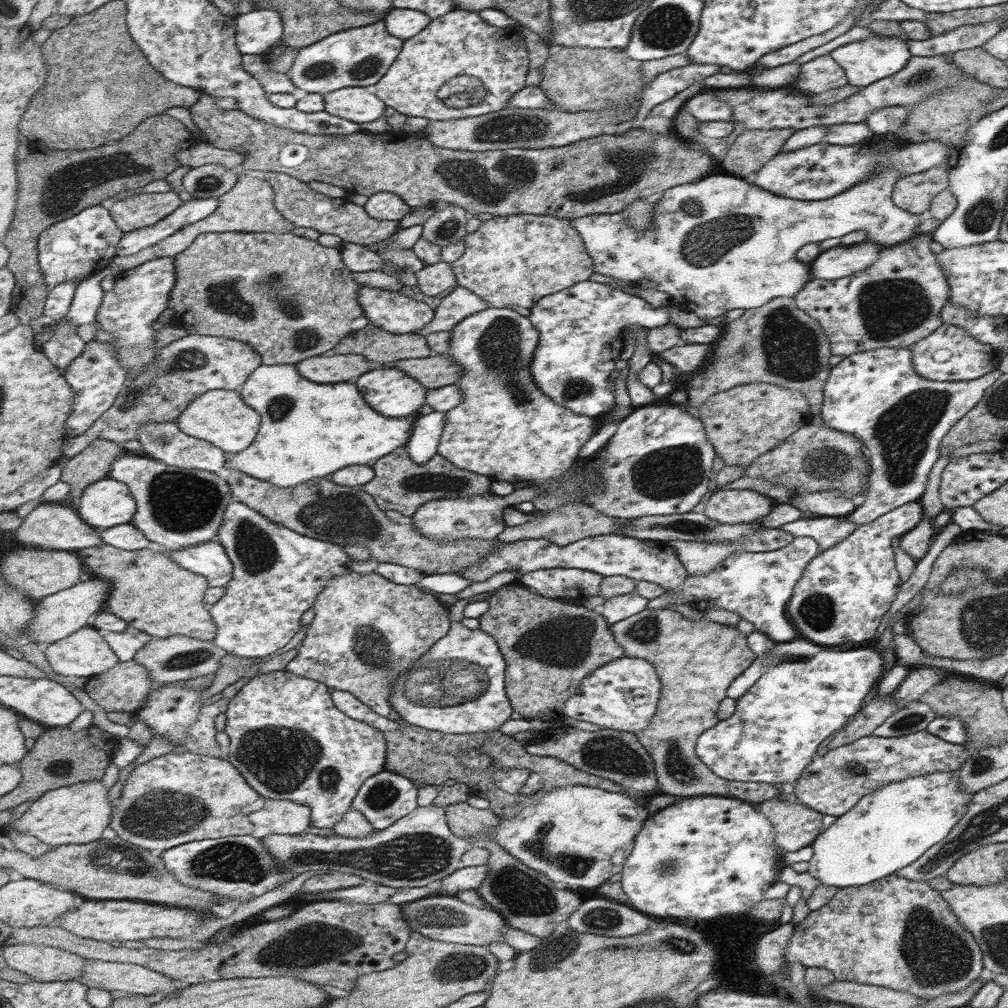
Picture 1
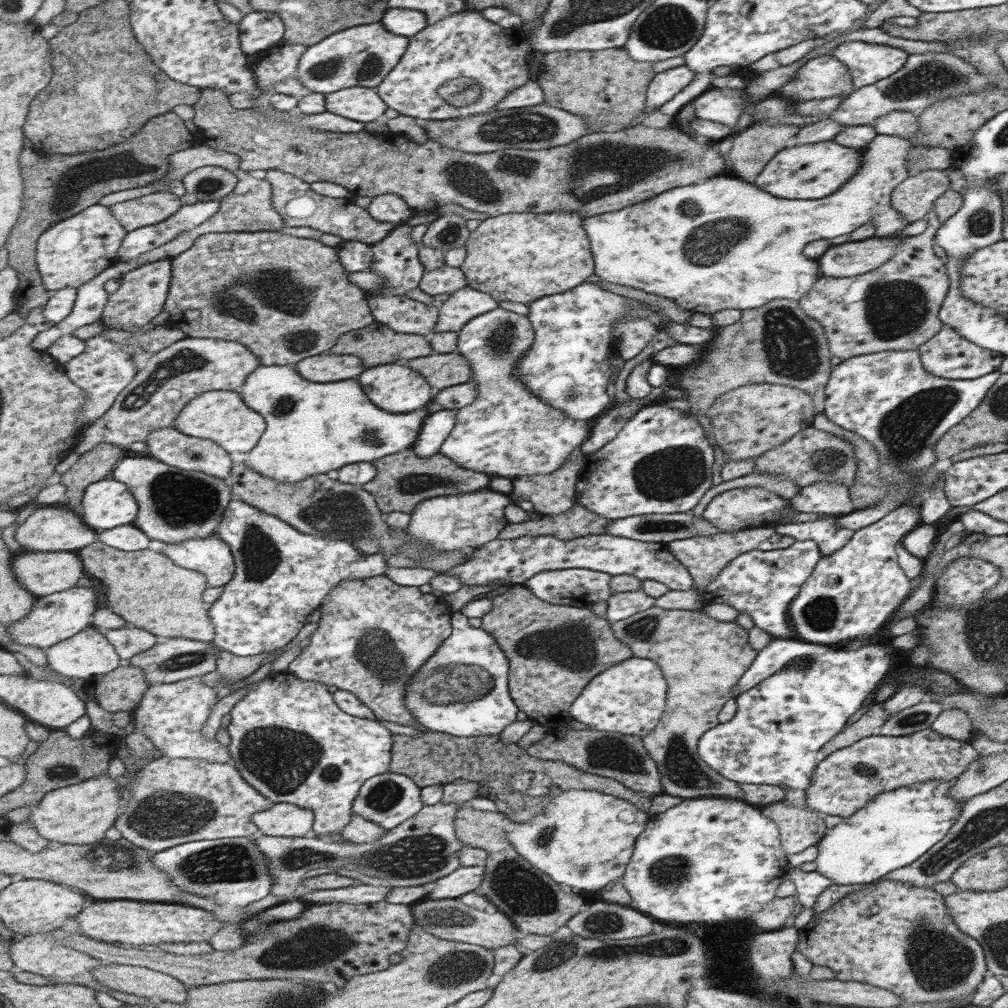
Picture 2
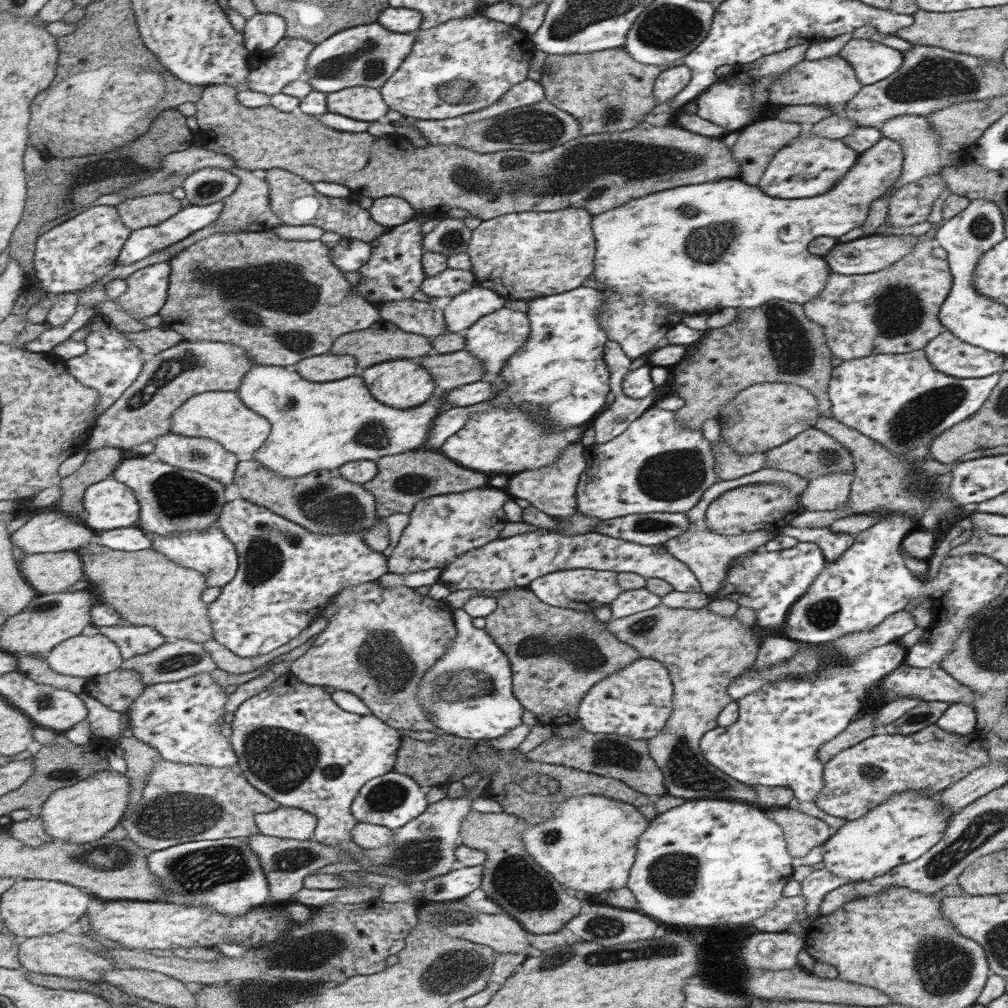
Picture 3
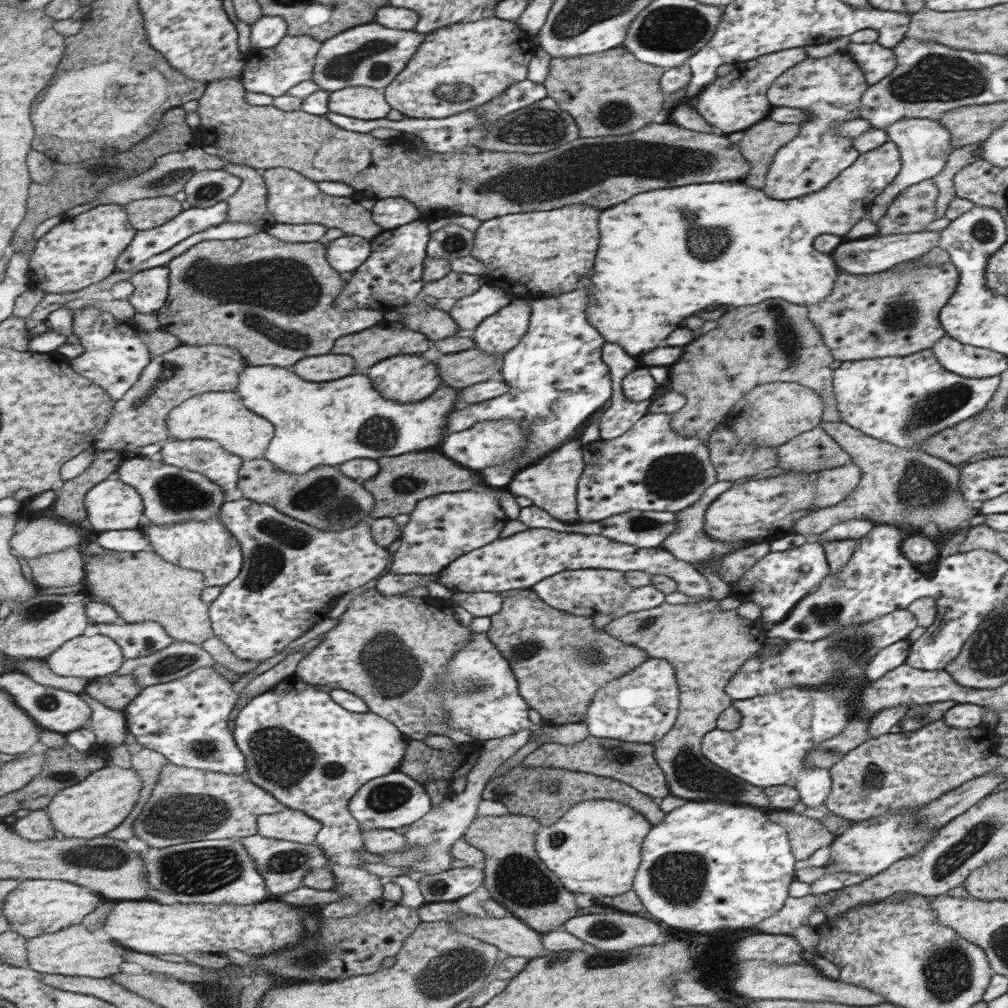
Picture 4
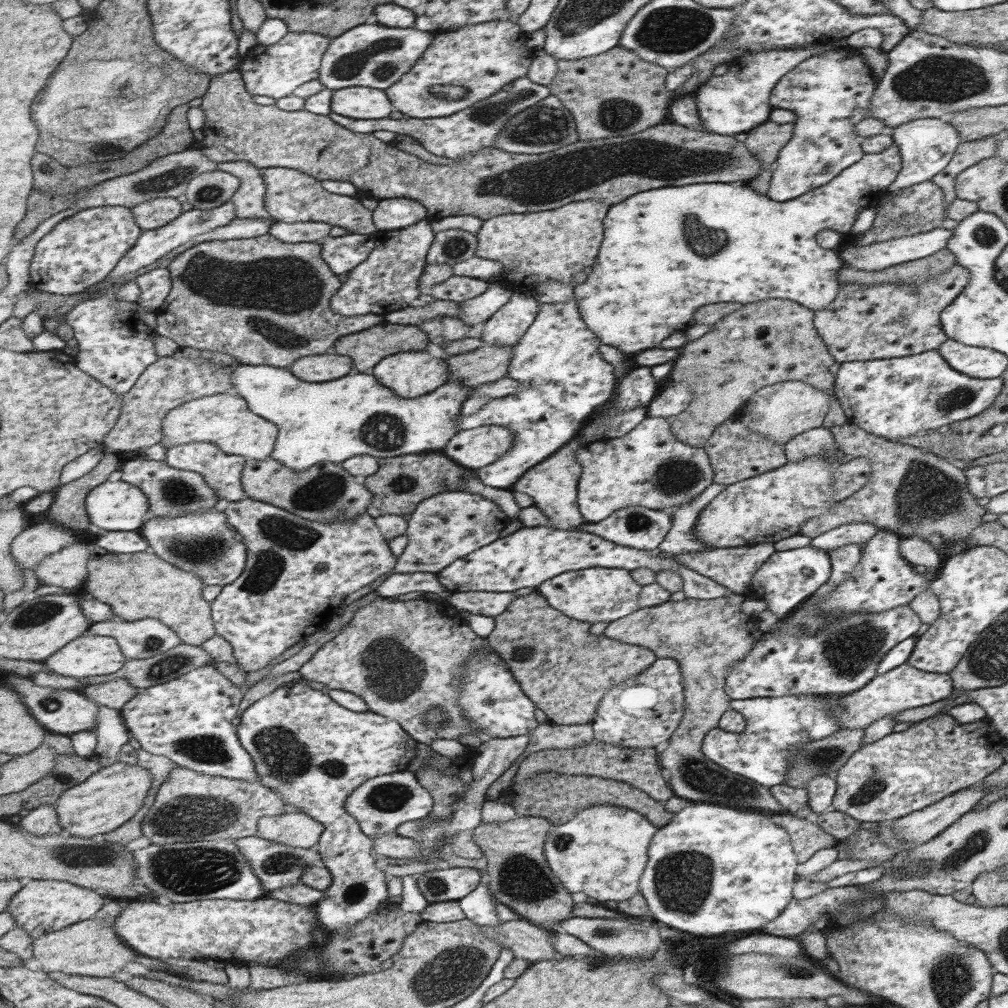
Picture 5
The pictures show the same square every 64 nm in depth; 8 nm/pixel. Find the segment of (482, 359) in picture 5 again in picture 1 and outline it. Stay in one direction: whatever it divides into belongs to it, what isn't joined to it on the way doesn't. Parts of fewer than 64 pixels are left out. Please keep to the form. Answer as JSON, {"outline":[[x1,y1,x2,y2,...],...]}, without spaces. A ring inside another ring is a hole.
{"outline":[[432,354,425,358,411,358,394,363,376,365,383,368,397,368,403,370,409,378,415,378,426,389,436,389,442,386,453,385,459,380,461,366,457,366,447,355]]}

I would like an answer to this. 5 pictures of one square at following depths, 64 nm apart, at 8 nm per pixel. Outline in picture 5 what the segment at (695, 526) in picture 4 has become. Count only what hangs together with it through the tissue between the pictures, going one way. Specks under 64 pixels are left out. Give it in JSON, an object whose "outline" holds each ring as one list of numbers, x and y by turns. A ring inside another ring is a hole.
{"outline":[[712,483,697,494,691,502,687,502,683,506,673,506,669,510,671,526,664,539,656,546,655,551,661,551,669,556,680,556,701,553,701,550,711,550,711,546,694,540,693,528,705,505,710,503,726,487,724,484]]}

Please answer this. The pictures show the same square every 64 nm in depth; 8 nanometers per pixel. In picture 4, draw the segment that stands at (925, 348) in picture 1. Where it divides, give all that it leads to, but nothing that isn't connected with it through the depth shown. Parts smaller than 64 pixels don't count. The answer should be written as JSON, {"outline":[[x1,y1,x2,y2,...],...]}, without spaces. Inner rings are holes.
{"outline":[[946,334,928,349,943,370,963,378,989,378,1007,368,1004,355,992,350,961,344]]}

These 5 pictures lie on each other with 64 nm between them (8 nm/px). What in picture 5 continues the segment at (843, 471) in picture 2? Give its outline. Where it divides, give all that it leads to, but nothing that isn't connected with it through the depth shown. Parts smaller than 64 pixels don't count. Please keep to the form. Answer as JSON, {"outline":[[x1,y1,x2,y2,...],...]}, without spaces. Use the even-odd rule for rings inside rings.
{"outline":[[823,426,800,432,782,445,782,448,787,458,786,462,797,462,811,456,833,454,838,450,834,436,827,427]]}

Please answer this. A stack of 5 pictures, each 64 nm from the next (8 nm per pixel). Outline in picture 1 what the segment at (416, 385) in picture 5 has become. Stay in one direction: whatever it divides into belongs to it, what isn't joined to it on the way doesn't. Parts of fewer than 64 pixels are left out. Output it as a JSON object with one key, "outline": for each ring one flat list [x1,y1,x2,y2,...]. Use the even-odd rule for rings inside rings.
{"outline":[[372,368,353,383,363,390,367,406,385,418,407,417,426,402,427,389,422,383,397,368]]}

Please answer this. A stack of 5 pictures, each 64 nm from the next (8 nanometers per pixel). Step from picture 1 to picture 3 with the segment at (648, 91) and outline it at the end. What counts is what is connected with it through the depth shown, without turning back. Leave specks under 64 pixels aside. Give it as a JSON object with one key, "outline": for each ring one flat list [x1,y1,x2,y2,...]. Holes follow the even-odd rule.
{"outline":[[685,65,663,69,656,77,651,88,655,105,665,103,675,97,690,82,690,70]]}

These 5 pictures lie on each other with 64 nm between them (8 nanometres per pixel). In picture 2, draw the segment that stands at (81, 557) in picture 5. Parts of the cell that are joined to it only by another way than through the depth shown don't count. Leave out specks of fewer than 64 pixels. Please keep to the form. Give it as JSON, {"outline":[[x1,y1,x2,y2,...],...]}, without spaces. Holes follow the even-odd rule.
{"outline":[[23,551,20,555,13,556,10,566,19,585,36,598,61,593,77,587,79,580,85,577,85,568,83,568,83,562,79,560,79,556,67,551]]}

